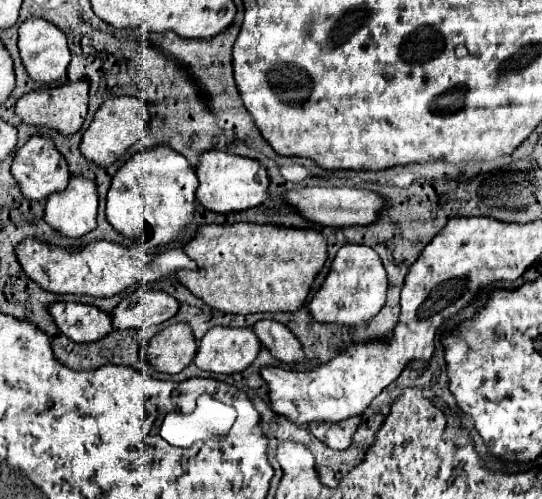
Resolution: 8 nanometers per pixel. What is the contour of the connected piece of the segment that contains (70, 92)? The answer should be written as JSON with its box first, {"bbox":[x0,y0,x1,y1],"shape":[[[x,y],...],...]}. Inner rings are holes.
{"bbox":[16,82,88,136],"shape":[[[70,82],[58,88],[50,88],[50,90],[28,92],[16,102],[16,116],[20,118],[20,122],[28,126],[44,126],[44,128],[60,132],[62,136],[74,136],[82,128],[86,120],[86,110],[88,110],[88,84],[86,82]]]}

